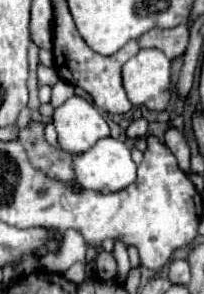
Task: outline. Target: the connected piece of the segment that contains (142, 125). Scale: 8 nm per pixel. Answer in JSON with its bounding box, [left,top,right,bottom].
[125,119,147,139]

